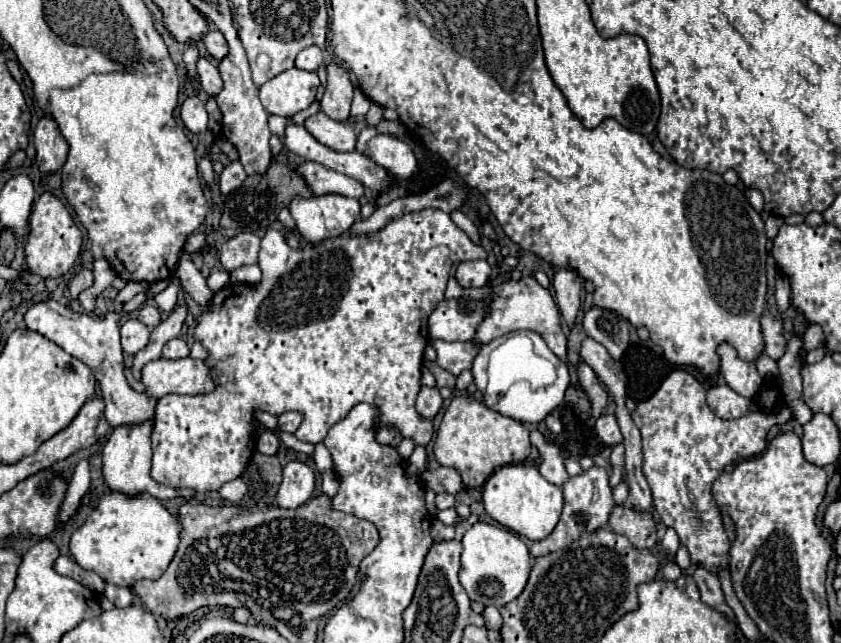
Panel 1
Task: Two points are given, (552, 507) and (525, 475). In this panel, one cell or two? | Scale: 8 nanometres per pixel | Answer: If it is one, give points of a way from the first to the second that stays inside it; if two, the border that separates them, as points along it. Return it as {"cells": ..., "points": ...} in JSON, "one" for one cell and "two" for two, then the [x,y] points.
{"cells":"one","points":[[534,494]]}

